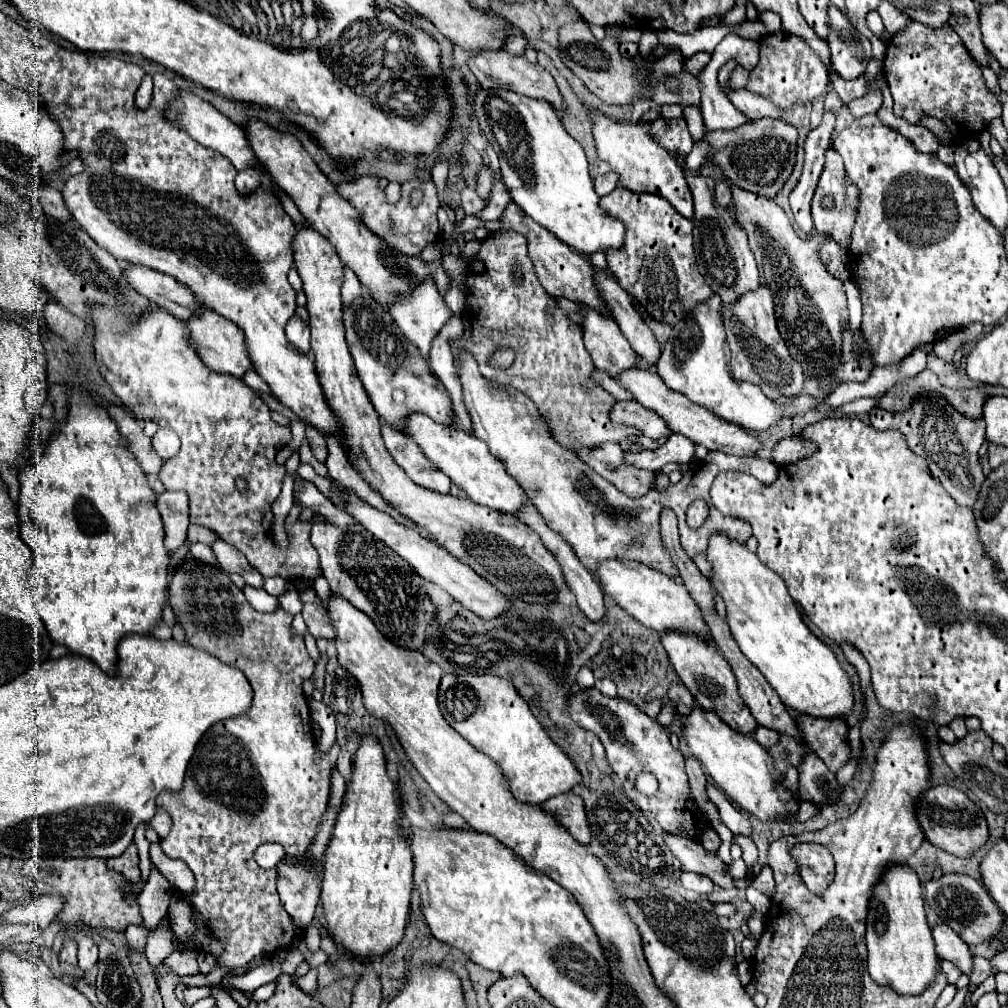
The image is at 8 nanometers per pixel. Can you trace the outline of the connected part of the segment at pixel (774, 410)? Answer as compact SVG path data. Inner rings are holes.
M710 295L706 301L698 303L688 311L688 317L692 321L692 327L672 327L670 339L664 345L662 357L658 361L658 375L670 389L680 391L690 401L712 409L726 421L736 421L738 425L744 425L744 429L756 433L762 433L768 427L776 425L782 417L796 417L818 409L820 401L810 395L794 397L790 405L786 405L786 409L778 407L756 385L734 379L734 375L730 373L730 349L726 343L722 325L722 301L718 295Z

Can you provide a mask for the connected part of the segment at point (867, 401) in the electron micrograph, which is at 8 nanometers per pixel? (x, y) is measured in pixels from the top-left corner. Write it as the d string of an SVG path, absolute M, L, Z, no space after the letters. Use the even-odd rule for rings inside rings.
M861 398L838 408L836 411L852 415L869 413L875 404L875 398Z

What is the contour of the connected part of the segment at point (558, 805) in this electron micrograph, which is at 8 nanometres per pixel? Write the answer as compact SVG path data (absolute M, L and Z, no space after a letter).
M562 793L552 799L548 799L542 805L548 813L552 813L566 829L570 829L572 837L576 841L588 845L590 843L590 823L586 816L586 810L582 797L574 793Z

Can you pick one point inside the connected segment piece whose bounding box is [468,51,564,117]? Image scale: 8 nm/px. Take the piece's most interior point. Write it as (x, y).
(501, 70)

